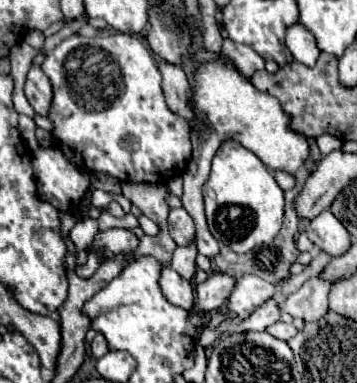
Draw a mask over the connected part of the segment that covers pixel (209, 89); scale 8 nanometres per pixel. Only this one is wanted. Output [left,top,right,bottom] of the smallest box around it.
[181,26,315,258]

